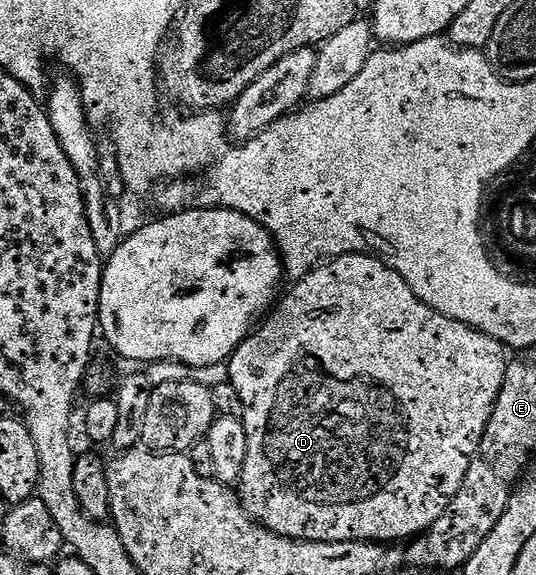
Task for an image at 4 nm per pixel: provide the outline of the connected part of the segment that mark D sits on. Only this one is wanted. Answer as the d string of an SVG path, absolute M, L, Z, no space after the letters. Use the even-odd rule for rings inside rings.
M374 254L336 256L318 268L312 268L294 287L284 300L282 297L270 309L269 315L251 335L239 343L239 349L229 361L231 384L243 403L241 419L247 435L247 453L241 477L242 507L252 521L289 540L306 540L313 544L350 540L410 541L420 532L432 528L444 516L463 484L503 384L504 349L498 340L492 340L474 328L458 324L425 306L415 297L413 290L409 290L405 281Z

